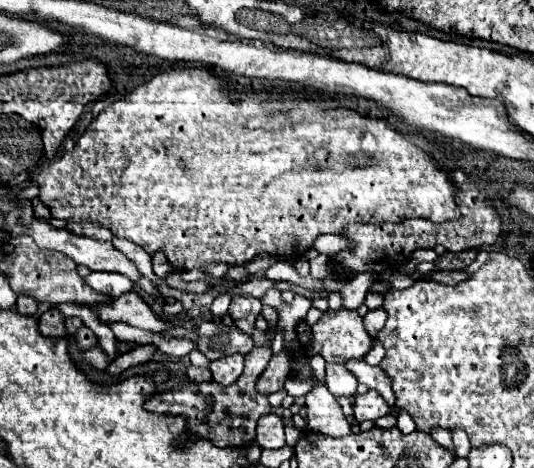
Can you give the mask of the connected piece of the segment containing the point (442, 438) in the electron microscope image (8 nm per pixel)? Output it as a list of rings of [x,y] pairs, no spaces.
[[[433,427],[433,429],[431,429],[431,437],[433,437],[439,445],[443,445],[445,449],[451,449],[451,451],[453,451],[451,435],[449,435],[445,429],[441,429],[441,427]]]

